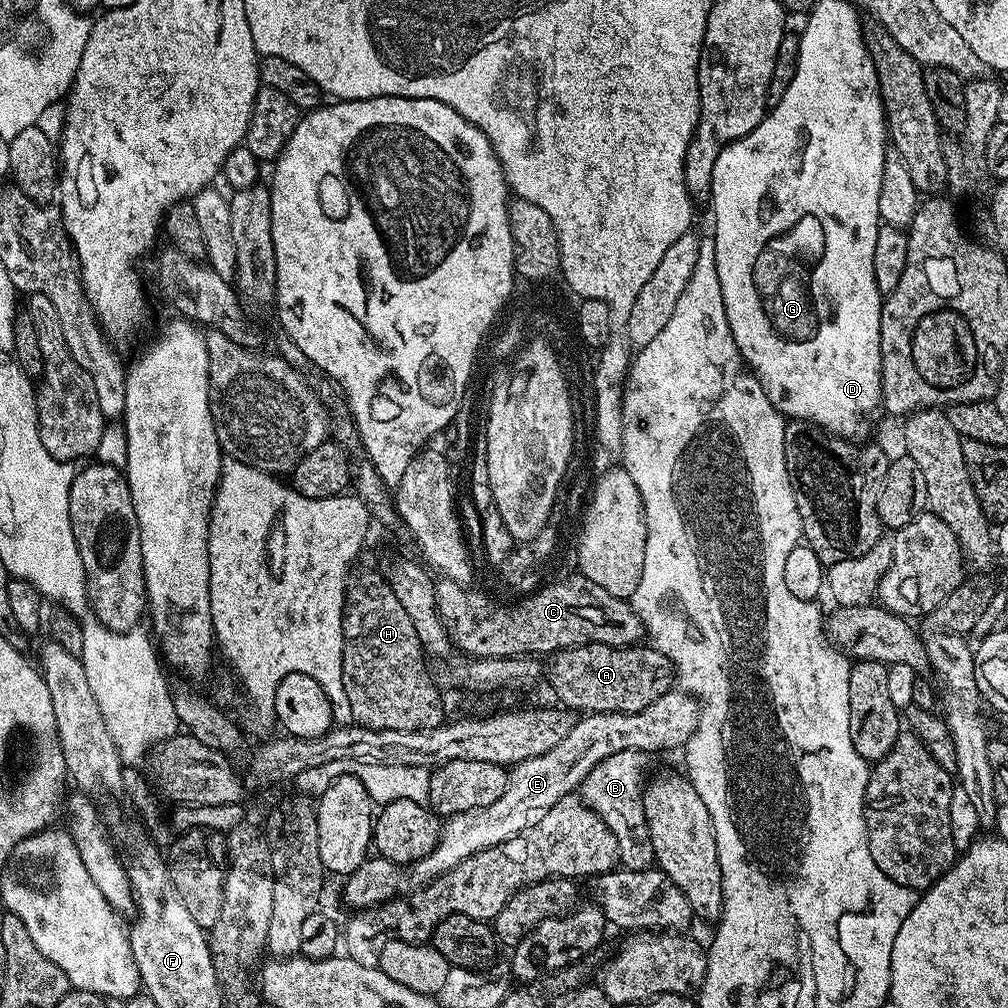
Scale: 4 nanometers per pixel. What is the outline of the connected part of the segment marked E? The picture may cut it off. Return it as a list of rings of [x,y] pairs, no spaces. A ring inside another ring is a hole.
[[[669,690],[662,694],[662,698],[646,706],[646,710],[634,714],[593,712],[581,715],[562,742],[547,750],[546,754],[527,758],[509,771],[508,785],[498,802],[490,802],[490,806],[447,817],[446,823],[440,829],[438,846],[430,854],[426,854],[426,858],[411,865],[410,872],[416,875],[417,885],[432,883],[466,858],[498,846],[522,834],[522,830],[530,830],[530,826],[542,822],[542,818],[550,814],[553,806],[562,798],[573,795],[586,774],[590,774],[594,766],[610,758],[610,754],[618,754],[618,750],[638,750],[655,754],[664,752],[667,748],[679,749],[687,745],[698,726],[699,717],[699,700],[683,690]]]

